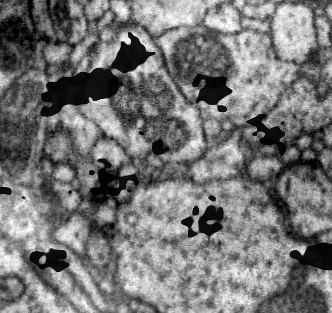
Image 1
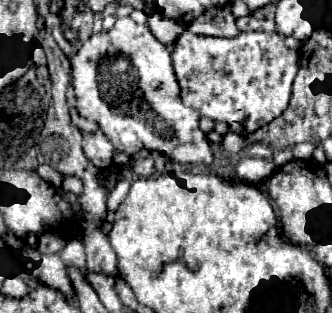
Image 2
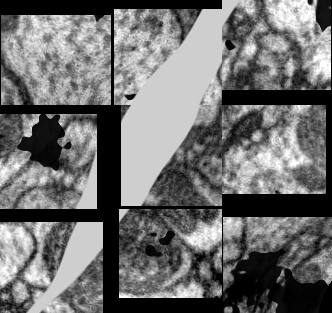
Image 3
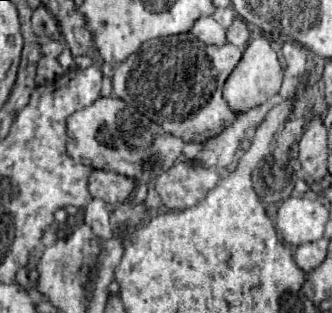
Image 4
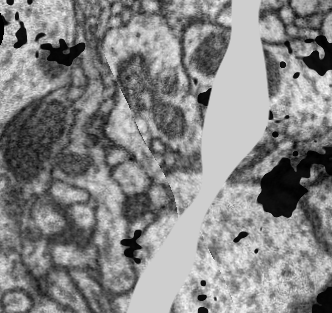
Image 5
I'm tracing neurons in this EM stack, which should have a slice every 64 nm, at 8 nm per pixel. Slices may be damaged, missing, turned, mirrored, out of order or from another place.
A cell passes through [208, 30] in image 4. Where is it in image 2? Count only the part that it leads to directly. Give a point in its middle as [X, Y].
[218, 22]

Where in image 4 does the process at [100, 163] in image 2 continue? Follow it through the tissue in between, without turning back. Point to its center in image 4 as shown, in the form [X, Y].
[115, 189]

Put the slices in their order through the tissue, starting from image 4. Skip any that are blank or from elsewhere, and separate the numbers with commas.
4, 3, 1, 5, 2

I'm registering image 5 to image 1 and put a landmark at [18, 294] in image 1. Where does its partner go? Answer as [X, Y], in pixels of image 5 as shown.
[23, 308]

